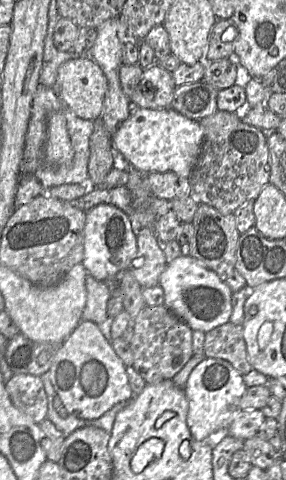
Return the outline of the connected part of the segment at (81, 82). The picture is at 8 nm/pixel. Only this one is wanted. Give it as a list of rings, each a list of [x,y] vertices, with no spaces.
[[[90,57],[74,58],[63,63],[51,88],[78,118],[88,121],[100,118],[107,80]]]

